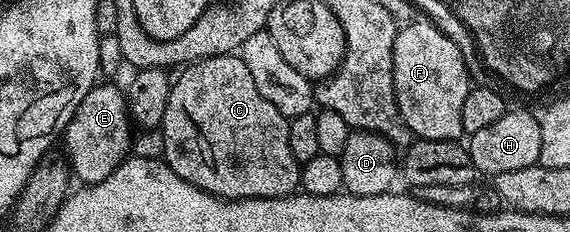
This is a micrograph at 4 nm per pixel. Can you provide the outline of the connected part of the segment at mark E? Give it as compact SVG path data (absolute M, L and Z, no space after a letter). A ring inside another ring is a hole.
M113 82L98 83L85 95L83 102L79 102L63 133L63 155L72 175L76 179L78 176L85 186L110 179L113 171L130 155L133 132L135 125L129 118L129 101L125 99L124 91Z

